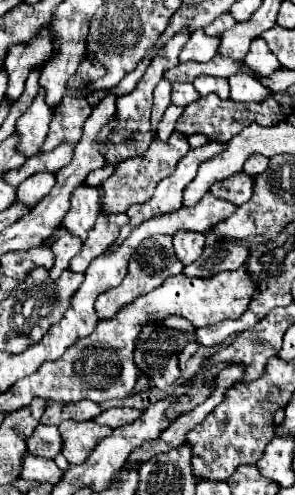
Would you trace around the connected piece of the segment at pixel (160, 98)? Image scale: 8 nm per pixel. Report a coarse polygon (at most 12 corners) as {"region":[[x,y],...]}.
{"region":[[161,81],[155,89],[151,113],[153,137],[165,107],[171,103],[171,83]]}

